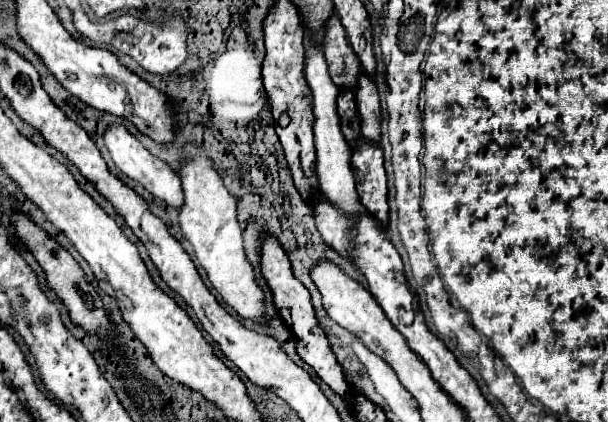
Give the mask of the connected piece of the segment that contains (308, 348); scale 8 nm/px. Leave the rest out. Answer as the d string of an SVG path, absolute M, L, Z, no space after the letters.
M264 235L262 237L262 249L260 249L260 269L262 269L262 277L268 283L272 297L274 297L274 305L276 307L288 307L292 313L292 323L290 323L290 331L294 333L294 343L296 343L296 351L300 355L300 359L304 363L308 363L316 375L328 383L338 395L346 395L348 393L348 381L344 375L344 369L338 365L328 339L324 335L324 331L320 329L316 315L314 315L314 307L310 301L310 293L308 289L294 277L292 273L292 265L290 259L286 259L286 251L282 249L280 241L274 235Z

